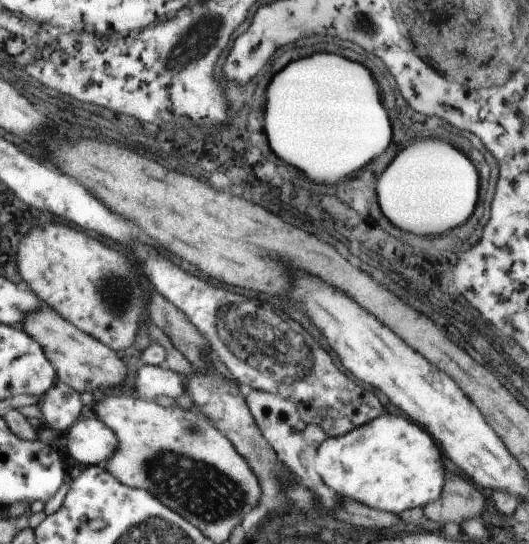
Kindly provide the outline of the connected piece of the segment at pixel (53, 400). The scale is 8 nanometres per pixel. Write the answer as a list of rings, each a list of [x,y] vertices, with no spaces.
[[[58,381],[55,387],[45,394],[42,406],[45,416],[43,425],[67,432],[78,421],[83,407],[80,394],[66,383]]]

